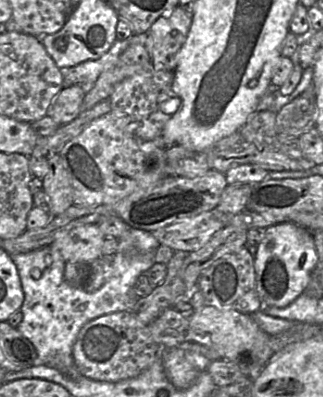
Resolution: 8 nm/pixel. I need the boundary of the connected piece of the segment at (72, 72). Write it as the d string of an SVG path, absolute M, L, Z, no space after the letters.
M129 39L116 40L111 48L99 59L87 60L78 65L60 68L63 75L63 86L79 84L87 91L95 83L99 75L107 70L128 47Z

